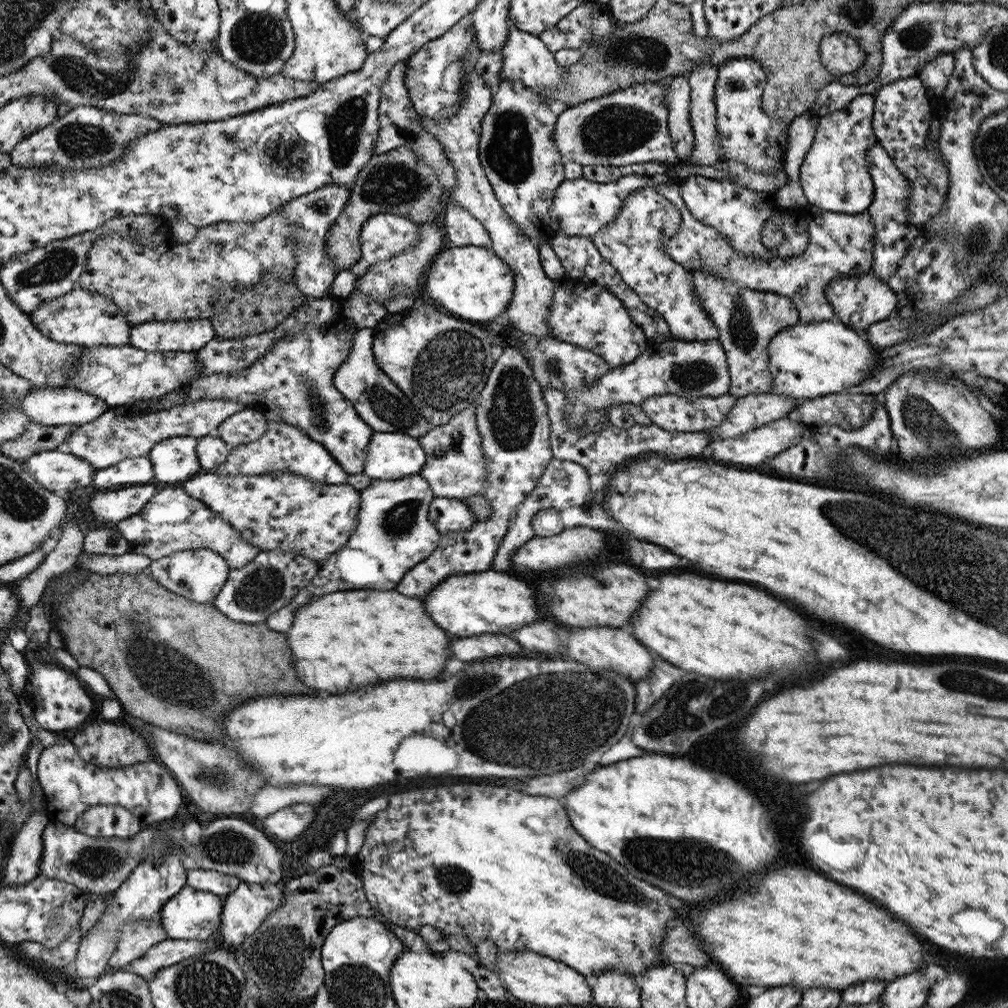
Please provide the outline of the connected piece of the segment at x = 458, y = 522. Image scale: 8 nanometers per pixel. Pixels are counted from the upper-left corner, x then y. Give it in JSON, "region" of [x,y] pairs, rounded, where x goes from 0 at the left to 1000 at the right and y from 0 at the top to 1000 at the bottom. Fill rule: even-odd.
{"region":[[[431,493],[427,499],[426,517],[438,531],[462,526],[472,517],[466,505],[456,495]]]}

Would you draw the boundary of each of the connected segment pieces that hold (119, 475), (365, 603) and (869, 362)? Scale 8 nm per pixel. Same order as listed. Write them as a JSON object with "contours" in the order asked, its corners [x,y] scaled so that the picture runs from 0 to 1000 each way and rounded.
{"contours":[[[[145,452],[126,454],[95,467],[91,480],[117,486],[135,481],[145,481],[153,476],[152,460]]],[[[349,585],[349,587],[327,587],[315,595],[310,595],[298,603],[292,611],[292,623],[286,627],[288,643],[292,647],[292,659],[296,671],[304,675],[310,683],[325,685],[327,688],[345,687],[365,679],[375,679],[393,673],[417,673],[427,675],[440,667],[446,655],[446,631],[423,611],[419,597],[413,593],[399,591],[391,585],[369,587],[369,585]]],[[[830,316],[792,319],[778,325],[765,335],[762,347],[763,368],[767,373],[765,389],[790,397],[842,388],[866,371],[874,360],[869,357],[873,347]]]]}

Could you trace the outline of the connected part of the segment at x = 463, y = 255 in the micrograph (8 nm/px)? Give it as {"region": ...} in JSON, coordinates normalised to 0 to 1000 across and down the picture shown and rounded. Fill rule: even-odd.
{"region":[[[474,244],[450,245],[438,250],[425,266],[423,292],[440,310],[462,317],[490,317],[504,306],[510,289],[510,271],[488,248]]]}

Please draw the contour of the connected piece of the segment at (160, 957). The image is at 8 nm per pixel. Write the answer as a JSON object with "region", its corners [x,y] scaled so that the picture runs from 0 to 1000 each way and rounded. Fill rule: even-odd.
{"region":[[[166,931],[122,961],[136,965],[137,968],[148,974],[159,961],[177,956],[189,948],[200,946],[206,938],[208,938],[208,935],[205,931],[190,933]]]}

